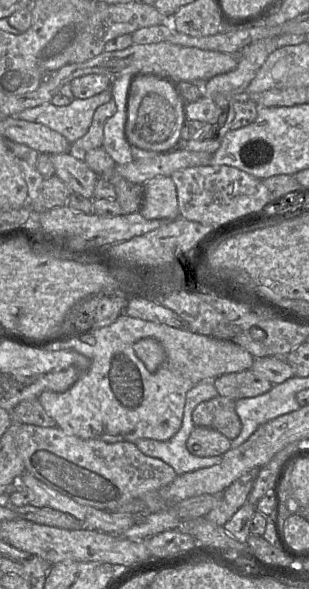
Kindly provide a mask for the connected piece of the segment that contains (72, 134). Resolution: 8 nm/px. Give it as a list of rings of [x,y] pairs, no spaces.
[[[111,85],[105,91],[87,99],[74,99],[67,106],[55,106],[51,102],[21,111],[17,117],[43,124],[60,133],[71,144],[84,136],[95,110],[112,99]]]

